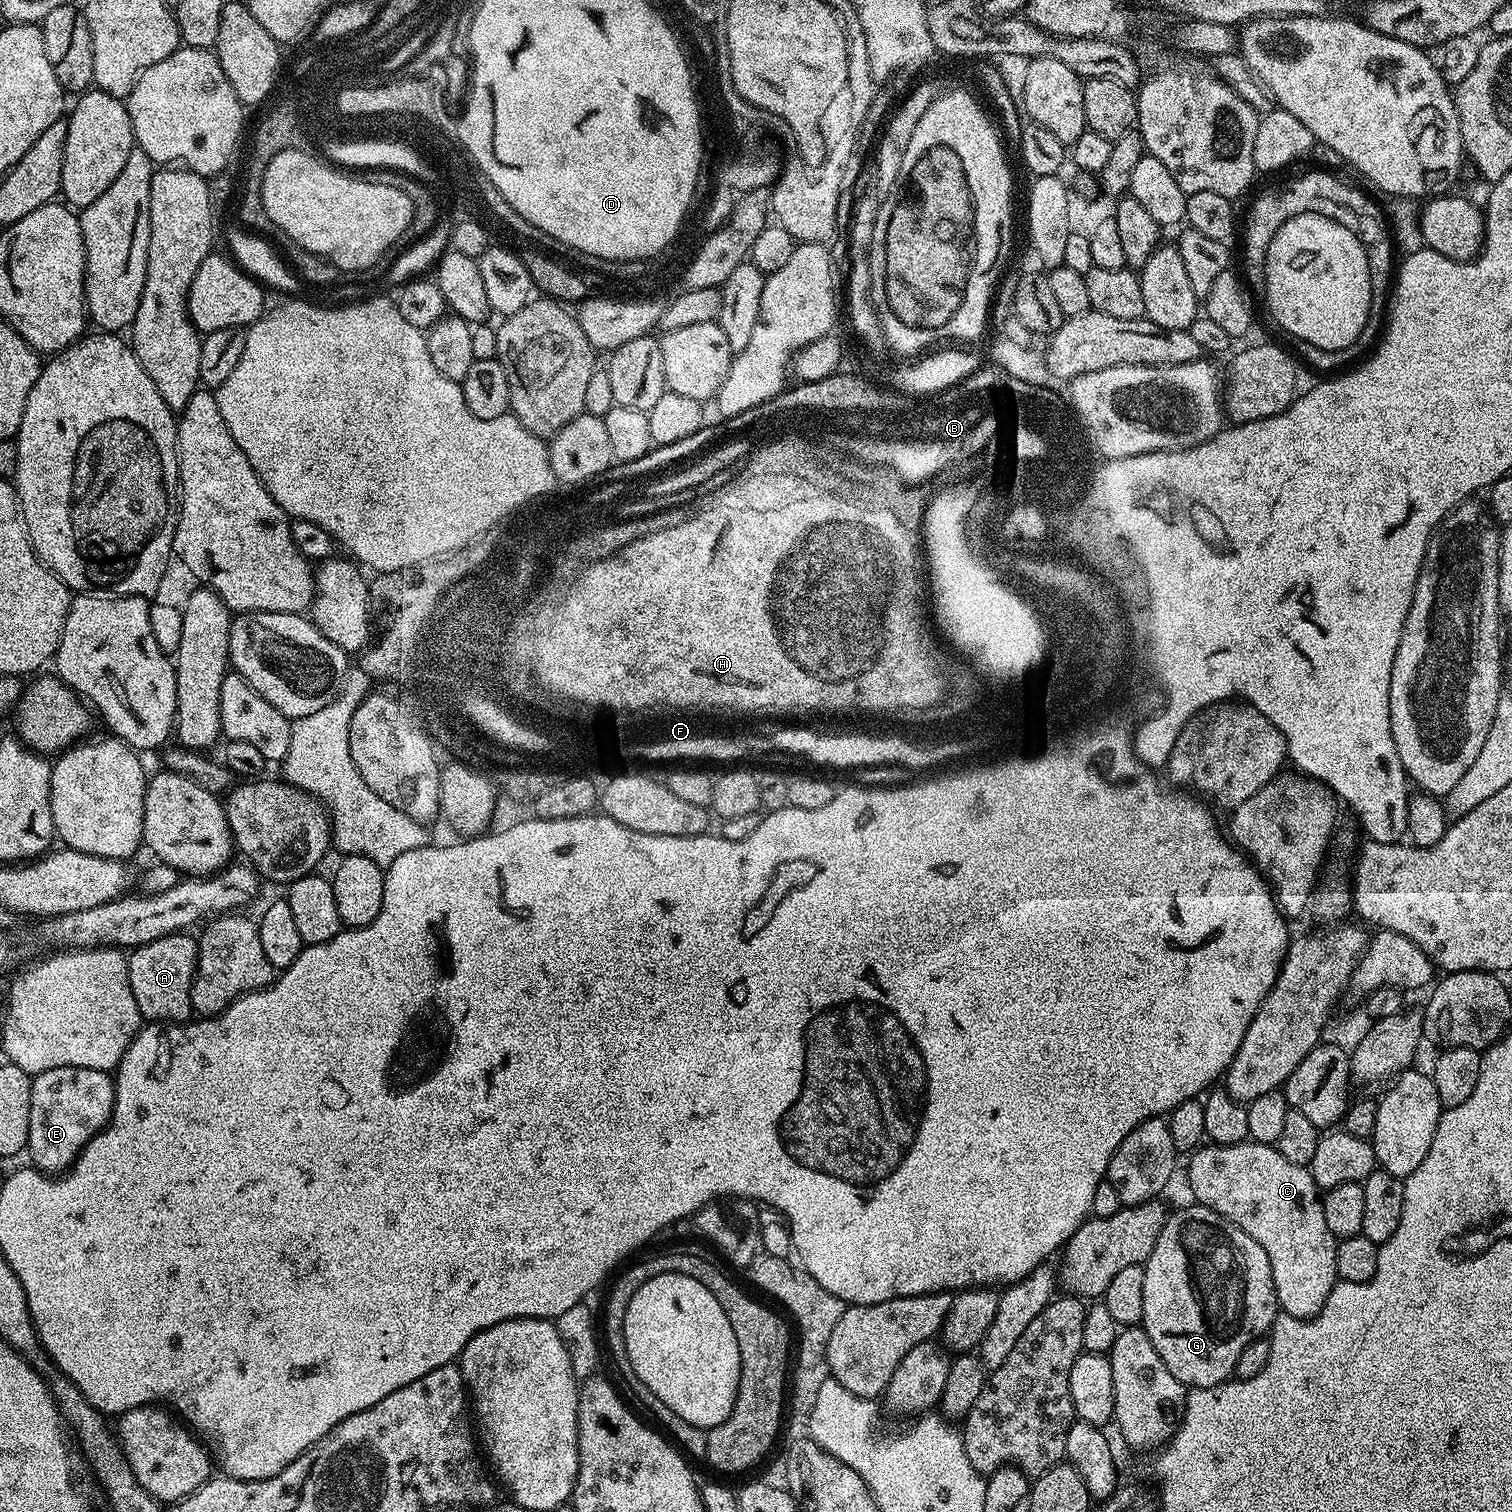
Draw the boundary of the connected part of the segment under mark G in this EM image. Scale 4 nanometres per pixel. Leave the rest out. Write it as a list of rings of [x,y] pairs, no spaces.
[[[1195,1202],[1189,1205],[1167,1217],[1153,1253],[1143,1263],[1146,1283],[1142,1286],[1142,1327],[1150,1342],[1154,1342],[1158,1358],[1166,1362],[1166,1370],[1170,1370],[1185,1389],[1191,1390],[1209,1388],[1229,1379],[1236,1371],[1238,1354],[1271,1329],[1278,1305],[1266,1250],[1262,1250],[1250,1234],[1214,1210]]]

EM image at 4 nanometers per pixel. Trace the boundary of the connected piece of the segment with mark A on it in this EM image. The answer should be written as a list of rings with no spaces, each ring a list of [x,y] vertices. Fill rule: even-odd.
[[[175,932],[127,953],[130,990],[134,990],[134,1002],[138,1002],[138,1010],[145,1021],[188,1022],[193,1019],[190,990],[196,973],[198,940],[195,935],[188,935],[192,934]]]

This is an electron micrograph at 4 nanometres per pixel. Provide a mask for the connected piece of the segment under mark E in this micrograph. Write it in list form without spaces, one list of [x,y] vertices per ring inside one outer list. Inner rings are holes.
[[[58,1066],[32,1077],[30,1090],[30,1138],[26,1149],[31,1163],[45,1174],[60,1174],[72,1167],[83,1148],[104,1131],[112,1116],[116,1081],[102,1070],[86,1070],[78,1066]]]

